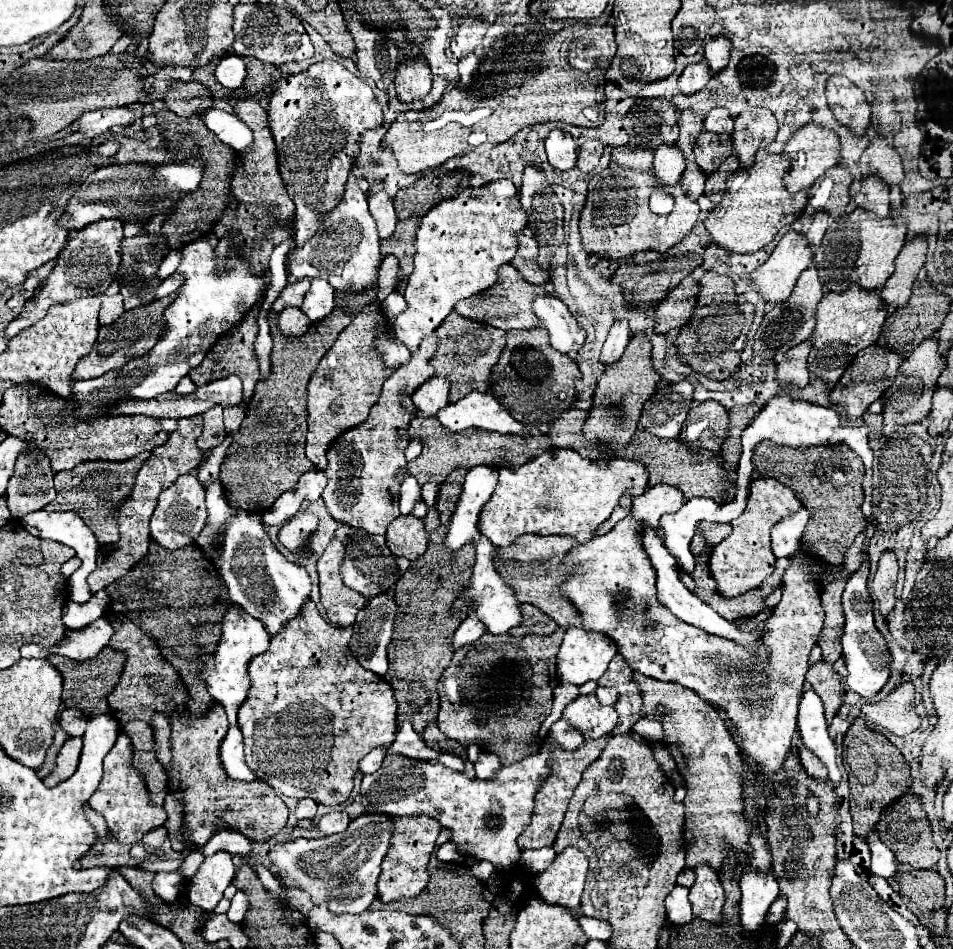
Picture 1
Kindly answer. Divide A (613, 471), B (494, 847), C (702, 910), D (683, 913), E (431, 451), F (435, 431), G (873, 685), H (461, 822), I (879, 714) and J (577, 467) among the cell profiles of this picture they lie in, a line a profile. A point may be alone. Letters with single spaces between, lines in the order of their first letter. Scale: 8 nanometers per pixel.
A J
B H
C
D
E F
G
I

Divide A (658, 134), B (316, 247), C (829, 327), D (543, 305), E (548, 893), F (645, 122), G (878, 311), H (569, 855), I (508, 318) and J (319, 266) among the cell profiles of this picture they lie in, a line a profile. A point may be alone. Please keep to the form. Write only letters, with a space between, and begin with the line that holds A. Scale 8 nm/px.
A F
B J
C G
D
E H
I

